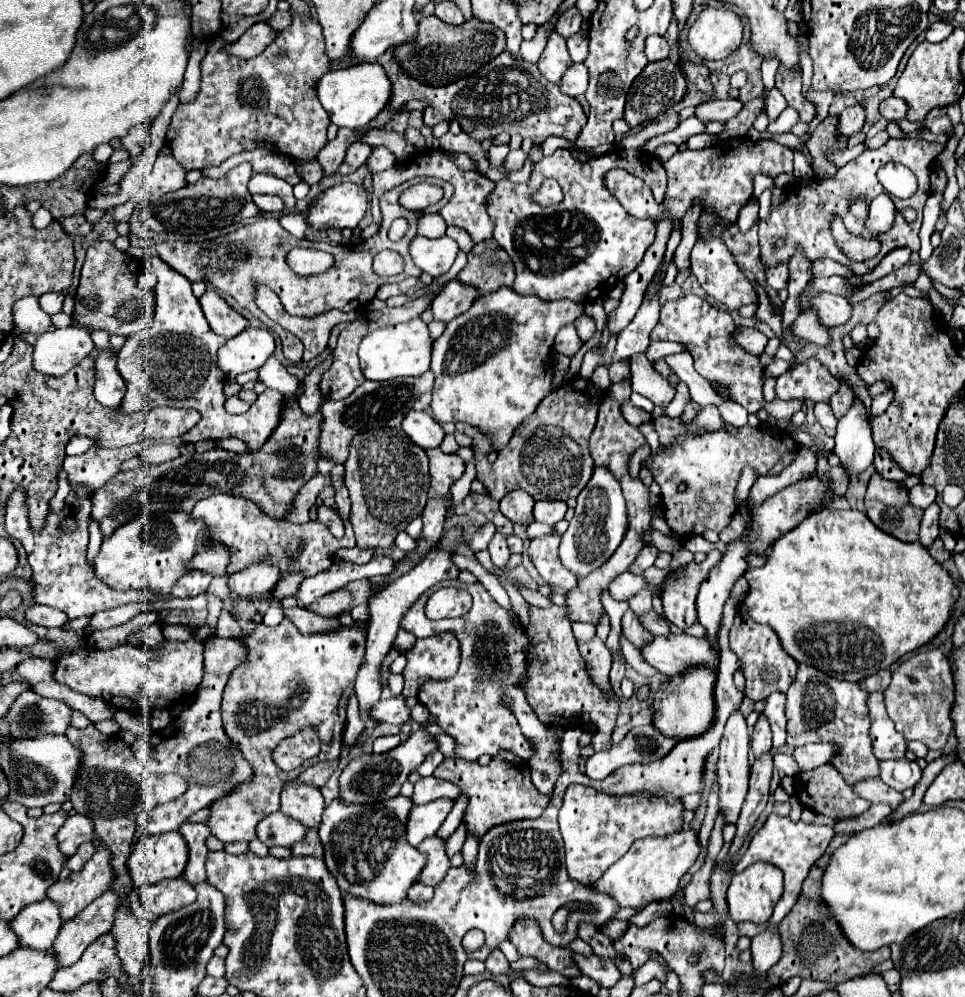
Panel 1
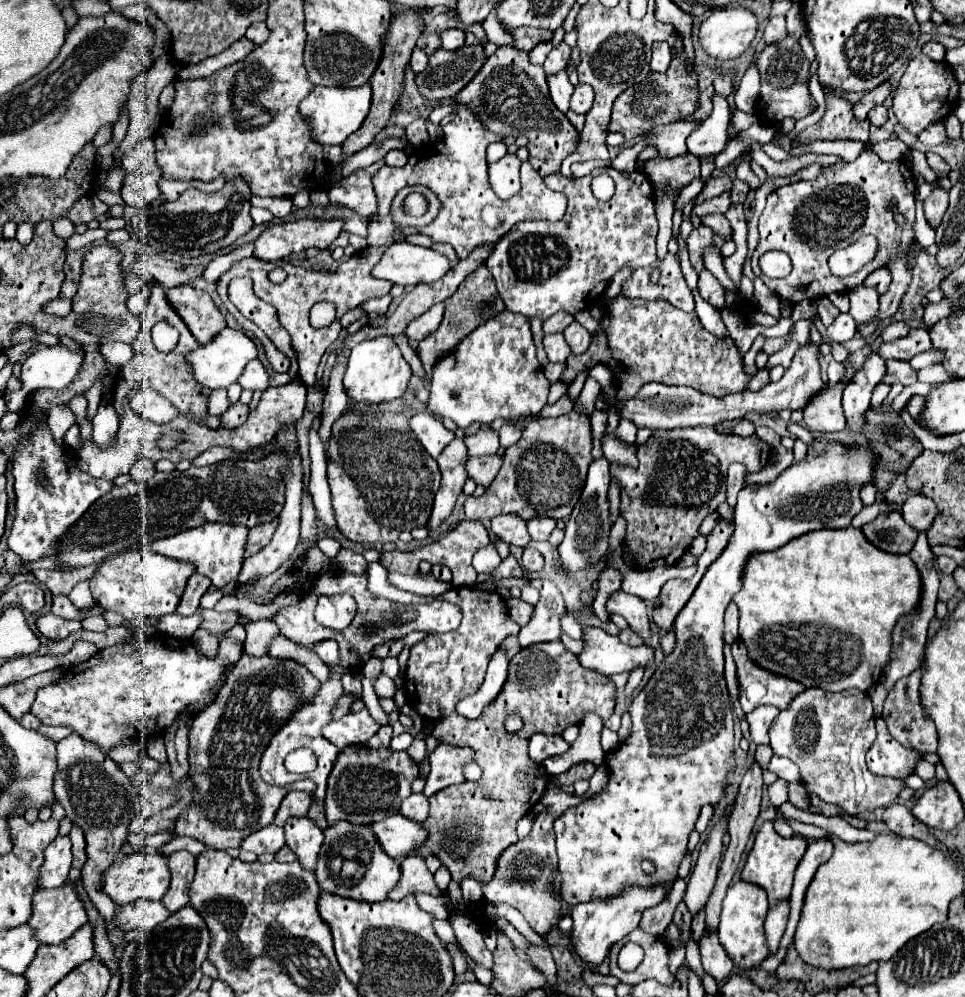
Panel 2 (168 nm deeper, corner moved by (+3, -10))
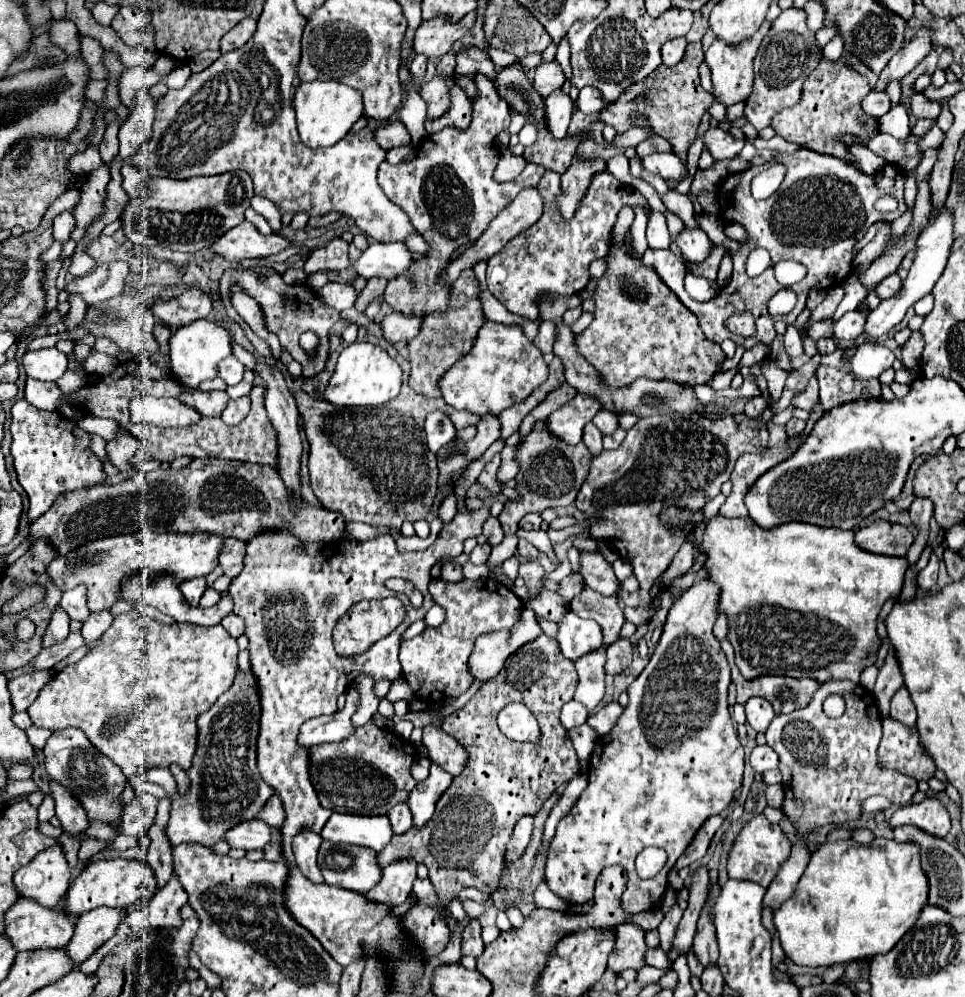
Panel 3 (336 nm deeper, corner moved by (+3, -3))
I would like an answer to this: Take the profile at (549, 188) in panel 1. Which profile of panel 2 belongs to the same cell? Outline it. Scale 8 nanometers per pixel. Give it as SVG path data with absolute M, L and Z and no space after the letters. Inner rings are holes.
M457 104L455 116L441 124L443 124L443 138L433 144L415 148L413 150L415 154L409 156L407 166L403 168L383 166L375 174L373 186L375 186L375 194L379 200L379 212L377 212L379 216L375 222L369 224L369 236L367 236L369 246L387 246L393 240L397 226L393 226L393 218L389 218L389 202L395 198L395 194L401 188L411 186L411 184L423 184L431 192L435 192L437 198L441 200L441 210L429 226L425 228L405 226L401 228L401 232L425 234L433 242L447 242L455 248L459 260L465 260L465 256L469 256L469 252L479 244L495 244L497 240L501 240L501 236L505 236L505 232L513 228L513 224L521 220L557 222L563 218L565 208L567 208L565 196L549 190L543 178L533 170L529 161L521 165L519 194L515 194L509 200L501 200L493 194L493 188L489 186L489 178L487 178L489 162L487 162L485 152L487 152L487 146L493 142L499 142L501 136L487 130L473 110L469 110L463 104Z

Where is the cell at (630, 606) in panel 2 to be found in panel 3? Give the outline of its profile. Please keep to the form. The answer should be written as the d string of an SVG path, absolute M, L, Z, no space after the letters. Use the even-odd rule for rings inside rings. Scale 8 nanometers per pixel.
M581 553L581 575L587 587L605 597L619 597L621 581L615 577L613 567L597 553Z

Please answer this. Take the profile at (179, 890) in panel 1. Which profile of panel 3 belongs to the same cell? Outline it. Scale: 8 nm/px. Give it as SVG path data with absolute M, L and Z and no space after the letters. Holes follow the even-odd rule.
M97 907L77 917L75 935L67 943L69 957L77 965L85 961L97 947L101 947L105 941L113 937L113 933L117 931L119 923L125 917L127 909L109 909L109 907Z

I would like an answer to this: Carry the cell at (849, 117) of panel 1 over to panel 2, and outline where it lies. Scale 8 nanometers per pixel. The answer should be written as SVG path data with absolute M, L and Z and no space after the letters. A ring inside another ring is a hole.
M887 80L885 84L881 84L881 86L873 88L869 94L865 94L865 96L853 106L853 112L855 112L857 120L865 120L865 118L867 118L867 112L869 112L873 106L883 104L889 94L891 94L891 82L889 82L889 80Z

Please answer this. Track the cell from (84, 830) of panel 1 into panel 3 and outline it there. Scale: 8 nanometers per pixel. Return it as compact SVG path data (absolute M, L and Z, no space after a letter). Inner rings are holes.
M61 843L37 853L37 857L15 873L15 887L21 897L33 897L45 907L55 907L67 893L71 871Z

